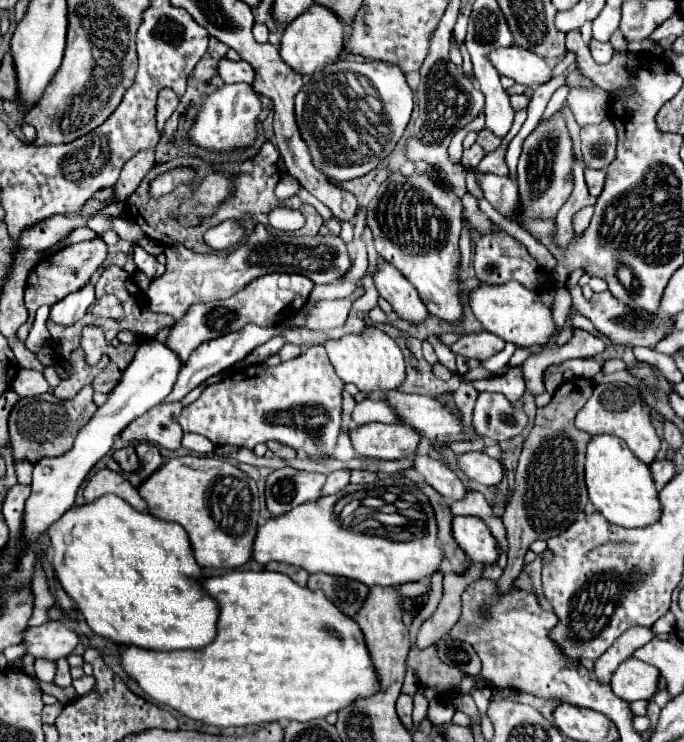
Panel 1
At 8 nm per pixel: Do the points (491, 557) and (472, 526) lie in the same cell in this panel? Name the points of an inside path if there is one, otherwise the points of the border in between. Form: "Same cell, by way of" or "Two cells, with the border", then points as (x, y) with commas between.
Same cell, by way of (482, 553)

